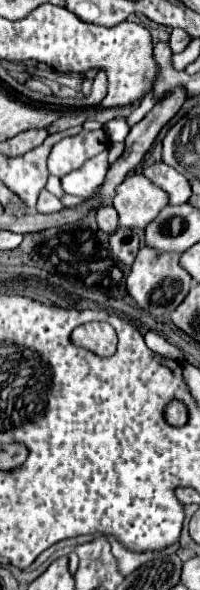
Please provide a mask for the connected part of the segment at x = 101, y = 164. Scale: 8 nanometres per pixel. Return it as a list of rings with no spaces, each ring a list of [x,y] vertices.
[[[103,151],[101,155],[89,159],[81,169],[71,171],[69,175],[61,177],[63,191],[67,195],[77,195],[83,199],[91,197],[107,175],[107,167],[109,167],[107,155],[109,155],[109,151]]]

